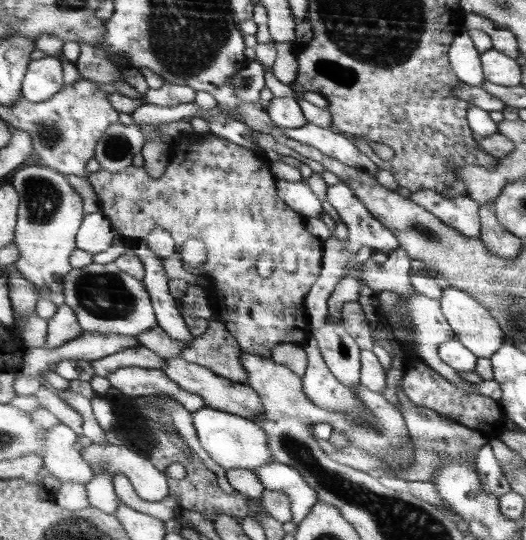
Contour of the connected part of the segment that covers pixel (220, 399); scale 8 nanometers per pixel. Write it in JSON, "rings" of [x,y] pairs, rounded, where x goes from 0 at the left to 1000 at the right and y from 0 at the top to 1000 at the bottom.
{"rings":[[[344,659],[340,663],[312,665],[316,674],[312,674],[308,689],[325,704],[338,707],[352,722],[384,733],[394,754],[449,767],[470,776],[487,774],[498,763],[500,746],[496,744],[494,731],[481,722],[479,715],[468,709],[437,707],[433,700],[411,694],[395,680],[359,670]]]}

